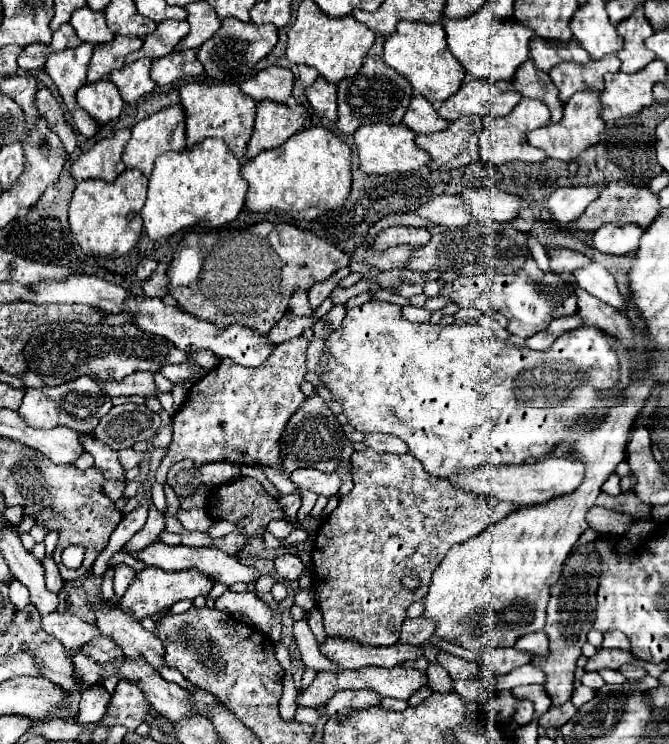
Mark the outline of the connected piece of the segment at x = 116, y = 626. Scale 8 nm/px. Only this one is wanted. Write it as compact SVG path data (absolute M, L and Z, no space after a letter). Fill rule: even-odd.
M97 602L95 606L95 624L103 636L115 640L127 658L143 658L155 670L161 670L163 664L163 642L147 632L137 620L131 620L129 614L119 612L115 606L105 606Z

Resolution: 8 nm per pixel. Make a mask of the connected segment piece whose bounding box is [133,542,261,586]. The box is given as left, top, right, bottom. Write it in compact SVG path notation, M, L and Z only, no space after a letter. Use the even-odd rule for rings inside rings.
M153 542L149 544L145 550L133 554L135 558L143 560L147 566L157 566L157 568L165 568L165 570L187 570L187 568L195 568L199 572L203 572L207 578L211 578L213 582L223 582L225 586L233 586L233 584L251 584L257 582L261 578L261 572L253 566L243 566L235 556L229 556L217 548L195 548L195 546L167 546L163 542Z

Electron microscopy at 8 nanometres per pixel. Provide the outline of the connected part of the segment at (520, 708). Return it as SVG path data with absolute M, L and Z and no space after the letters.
M521 700L521 702L517 704L515 722L517 722L517 724L527 724L527 722L531 722L531 718L533 718L533 704L531 704L529 700Z

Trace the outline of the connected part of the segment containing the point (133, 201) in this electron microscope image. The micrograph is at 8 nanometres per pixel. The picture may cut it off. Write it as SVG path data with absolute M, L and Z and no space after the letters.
M125 170L113 184L85 180L77 184L69 204L69 226L81 250L89 256L119 258L133 250L143 232L141 208L147 200L147 178L139 170Z

